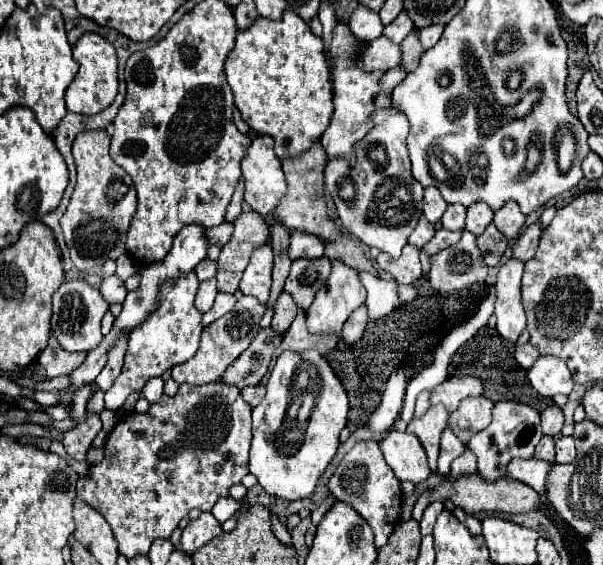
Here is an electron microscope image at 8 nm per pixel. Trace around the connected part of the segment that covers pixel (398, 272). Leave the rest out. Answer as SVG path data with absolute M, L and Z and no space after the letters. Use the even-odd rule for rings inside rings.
M406 245L406 249L402 249L402 255L398 259L392 259L388 253L380 253L376 257L376 263L388 271L398 283L414 283L420 275L420 249L416 249L414 245Z

